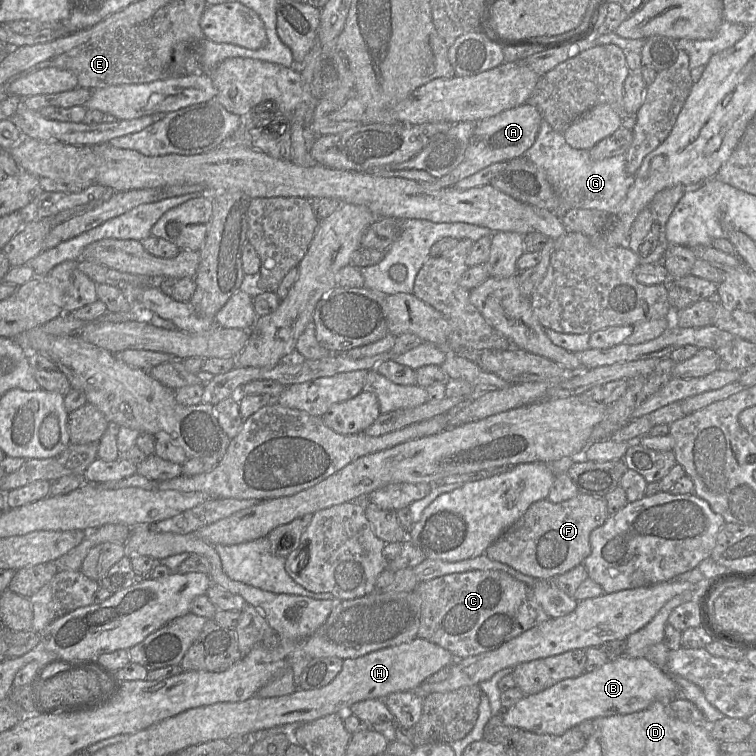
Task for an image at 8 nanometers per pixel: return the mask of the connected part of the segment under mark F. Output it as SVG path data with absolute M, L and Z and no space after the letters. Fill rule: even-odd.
M579 492L575 497L559 503L548 499L539 500L532 503L520 519L486 549L485 555L537 580L553 580L583 563L591 552L591 532L602 526L608 517L607 503L602 497Z

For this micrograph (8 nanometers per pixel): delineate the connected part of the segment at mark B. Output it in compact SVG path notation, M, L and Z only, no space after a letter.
M624 656L609 660L600 668L575 677L564 679L553 686L532 695L525 695L514 706L501 713L502 721L507 726L517 727L537 734L562 735L568 729L585 721L613 715L626 715L648 708L654 701L669 701L679 696L679 688L673 678L664 670L645 657L631 658Z

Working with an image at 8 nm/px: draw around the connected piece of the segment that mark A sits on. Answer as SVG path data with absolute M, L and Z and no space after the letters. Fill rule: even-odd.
M526 102L480 121L470 138L464 158L460 164L451 172L430 184L440 188L451 187L493 163L500 161L510 162L524 156L526 151L535 142L542 120L541 113Z

